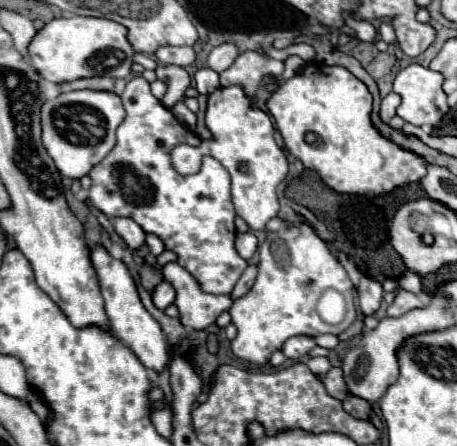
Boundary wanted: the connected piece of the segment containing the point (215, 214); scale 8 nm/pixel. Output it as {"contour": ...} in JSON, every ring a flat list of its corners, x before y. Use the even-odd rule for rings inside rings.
{"contour":[[142,76,132,78,128,82,126,90,122,92,122,100,124,100,124,108,126,108,126,118,116,132,118,142,112,148,112,152,90,170,90,178,92,178,90,202,110,218,116,218,116,216,134,218,146,232,162,238,164,246,178,254,178,264,184,266,198,280,198,284,204,292,230,294,232,288,236,286,238,278,244,274,248,262,234,248,236,210,232,204,230,176,228,176,226,168,216,158,204,156,204,162,202,162,202,168,198,174,182,176,174,170,174,166,170,162,170,150,180,142,196,146,202,140,188,126,184,126,170,112,170,108,166,108,150,92,150,82,146,78,142,78]]}

